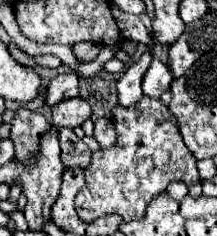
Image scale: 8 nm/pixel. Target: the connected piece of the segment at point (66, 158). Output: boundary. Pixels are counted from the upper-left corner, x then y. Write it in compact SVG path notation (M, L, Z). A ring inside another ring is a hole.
M61 129L61 161L65 167L85 169L91 159L91 149L73 133L73 129Z

